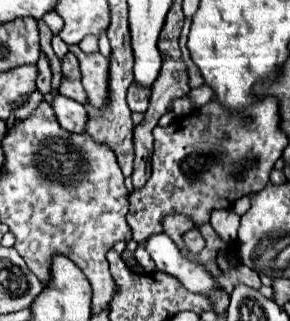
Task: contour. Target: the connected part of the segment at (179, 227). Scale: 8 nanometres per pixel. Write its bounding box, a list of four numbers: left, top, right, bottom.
[164,216,192,254]

